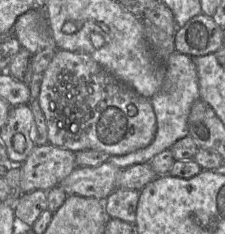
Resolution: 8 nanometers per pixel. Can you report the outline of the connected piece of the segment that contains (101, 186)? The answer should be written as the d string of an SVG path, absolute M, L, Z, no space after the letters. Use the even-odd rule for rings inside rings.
M109 162L96 167L77 167L58 187L67 195L105 201L115 190L115 179L120 170Z

